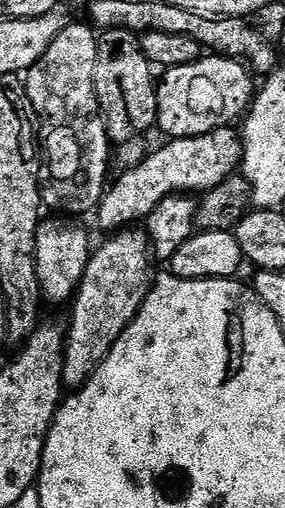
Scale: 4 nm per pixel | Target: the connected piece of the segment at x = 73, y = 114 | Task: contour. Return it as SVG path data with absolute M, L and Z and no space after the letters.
M67 23L48 46L47 52L25 73L26 94L33 106L40 125L40 134L44 143L46 167L40 179L43 205L54 209L55 213L80 218L82 214L93 213L108 188L106 168L110 160L112 144L108 138L104 116L95 94L95 76L97 58L97 35L95 29L84 24Z

